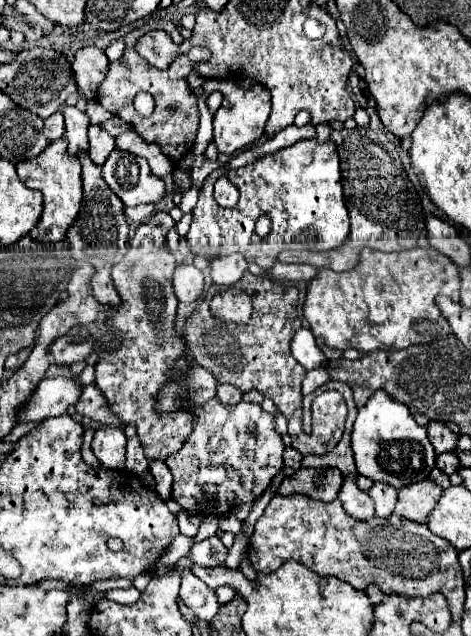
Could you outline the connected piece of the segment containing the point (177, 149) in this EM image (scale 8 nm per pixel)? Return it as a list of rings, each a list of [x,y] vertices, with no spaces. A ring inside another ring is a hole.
[[[154,20],[138,30],[132,30],[126,36],[126,52],[120,60],[110,62],[110,70],[106,80],[102,82],[102,86],[98,88],[96,100],[114,116],[122,118],[126,124],[130,124],[134,128],[134,132],[140,134],[140,138],[146,144],[158,144],[160,150],[164,152],[164,156],[168,156],[174,164],[178,160],[182,160],[186,156],[186,152],[190,152],[194,138],[196,138],[196,130],[198,130],[198,108],[196,108],[196,98],[192,96],[192,90],[186,84],[188,74],[192,72],[192,64],[194,62],[204,62],[210,59],[210,51],[204,47],[193,47],[188,54],[180,54],[176,56],[176,60],[166,68],[166,70],[158,70],[154,66],[150,66],[138,52],[136,52],[136,42],[140,36],[152,32],[152,30],[164,30],[166,34],[172,36],[174,44],[182,44],[184,38],[178,32],[178,26],[168,22],[168,20]],[[136,92],[150,92],[152,98],[156,100],[156,108],[154,114],[148,118],[138,116],[138,112],[132,106],[132,100],[136,96]],[[174,106],[174,110],[170,112],[170,108]]]

